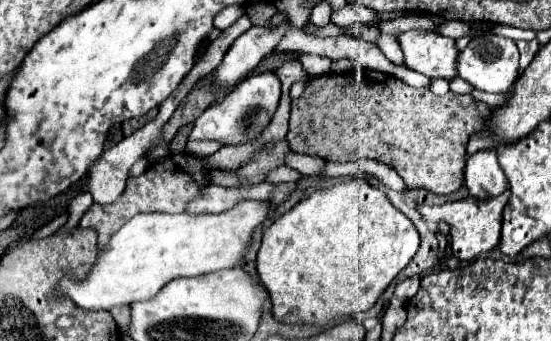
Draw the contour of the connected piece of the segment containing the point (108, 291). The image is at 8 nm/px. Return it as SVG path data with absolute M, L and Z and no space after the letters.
M241 200L219 214L141 212L113 234L109 246L97 256L93 270L83 282L65 276L57 286L57 294L71 298L85 310L109 310L113 306L149 300L175 278L241 266L255 228L269 214L271 204L261 200Z

